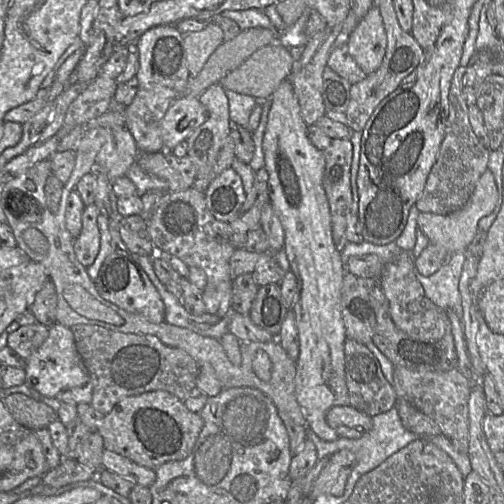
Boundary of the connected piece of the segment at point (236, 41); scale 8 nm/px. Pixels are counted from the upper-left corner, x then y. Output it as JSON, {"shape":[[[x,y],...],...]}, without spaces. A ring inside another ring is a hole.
{"shape":[[[250,28],[241,31],[234,38],[224,41],[216,50],[209,56],[202,69],[195,76],[189,78],[189,82],[186,88],[186,92],[183,96],[199,95],[202,91],[207,89],[210,85],[223,78],[237,63],[243,63],[244,60],[249,57],[257,49],[272,45],[279,44],[279,35],[281,30],[272,28]]]}

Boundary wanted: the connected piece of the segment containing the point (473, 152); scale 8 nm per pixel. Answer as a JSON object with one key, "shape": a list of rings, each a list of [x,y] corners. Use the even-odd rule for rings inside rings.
{"shape":[[[460,66],[453,75],[449,110],[443,112],[444,138],[425,187],[414,206],[421,213],[446,215],[461,209],[469,201],[481,175],[489,169],[491,150],[479,143],[468,120],[469,104],[463,95],[464,73],[465,67]]]}

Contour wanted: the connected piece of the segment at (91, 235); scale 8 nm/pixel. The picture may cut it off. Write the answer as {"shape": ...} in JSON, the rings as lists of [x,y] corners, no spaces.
{"shape":[[[94,204],[86,205],[82,213],[82,229],[74,240],[74,252],[78,261],[85,267],[91,265],[100,250],[98,218],[102,215]]]}

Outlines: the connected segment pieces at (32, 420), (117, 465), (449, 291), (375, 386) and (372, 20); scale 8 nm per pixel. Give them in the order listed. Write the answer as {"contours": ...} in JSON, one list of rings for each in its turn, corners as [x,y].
{"contours":[[[[16,393],[2,400],[13,418],[26,428],[40,430],[58,420],[50,406],[28,395]]],[[[106,449],[102,455],[102,469],[116,473],[134,484],[144,487],[150,487],[156,479],[155,470],[142,467],[130,459]]],[[[457,252],[451,254],[449,261],[443,265],[437,272],[430,276],[418,276],[419,281],[421,282],[425,297],[430,299],[434,304],[436,304],[440,309],[444,311],[453,310],[458,316],[462,323],[463,335],[464,334],[464,324],[463,324],[463,307],[462,299],[459,293],[459,281],[463,271],[463,266],[466,260],[466,255],[464,252]]],[[[347,339],[344,345],[344,353],[349,406],[371,417],[396,407],[399,397],[393,384],[383,374],[381,365],[372,351],[364,344]]],[[[372,7],[346,42],[349,53],[367,75],[381,65],[387,46],[387,35],[380,11]]]]}

